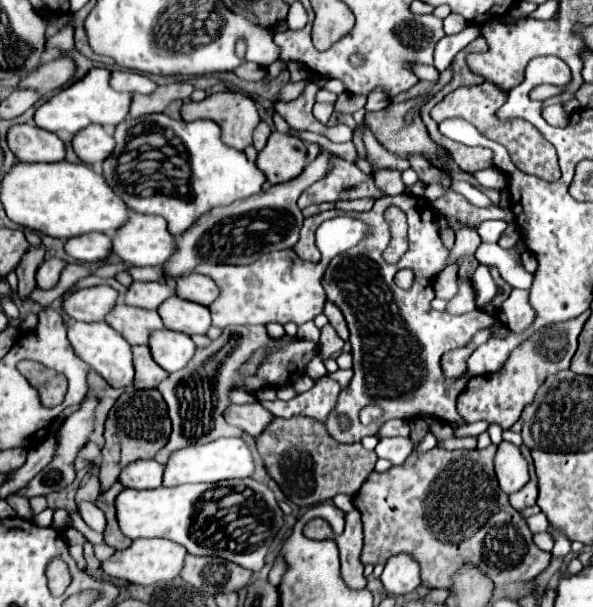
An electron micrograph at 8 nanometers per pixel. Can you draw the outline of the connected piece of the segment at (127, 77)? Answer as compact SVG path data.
M112 71L110 77L110 85L116 91L128 91L128 93L154 93L158 89L158 85L142 75L142 73L132 73L132 71Z

